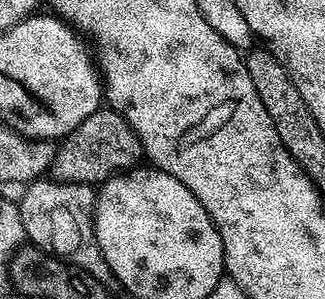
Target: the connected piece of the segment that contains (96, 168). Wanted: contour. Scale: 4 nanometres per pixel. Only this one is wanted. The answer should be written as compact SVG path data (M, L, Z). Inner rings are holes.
M104 105L99 111L90 113L90 117L86 117L86 121L78 125L78 129L64 136L57 146L50 175L58 183L103 185L112 176L119 175L122 171L132 170L141 159L140 139L132 132L131 125L117 111Z

